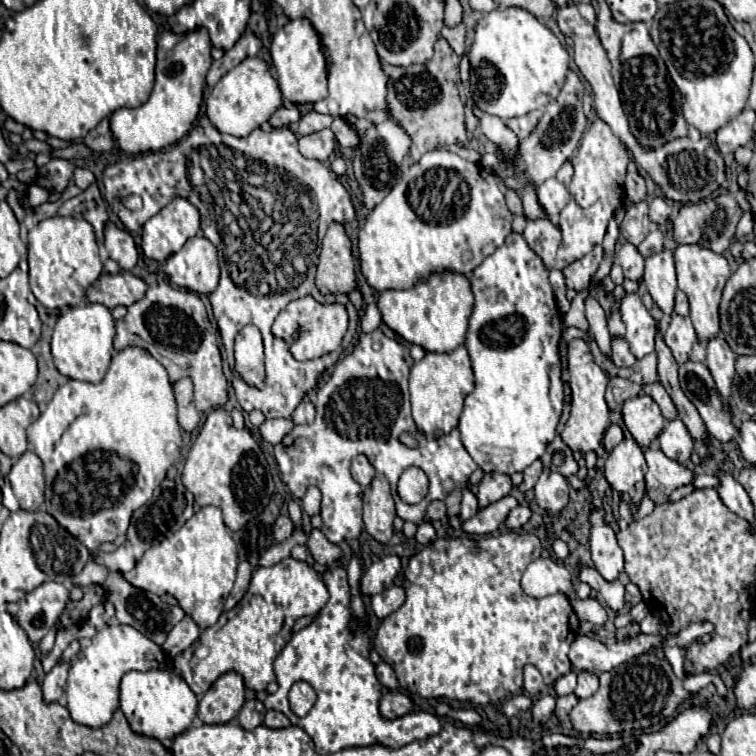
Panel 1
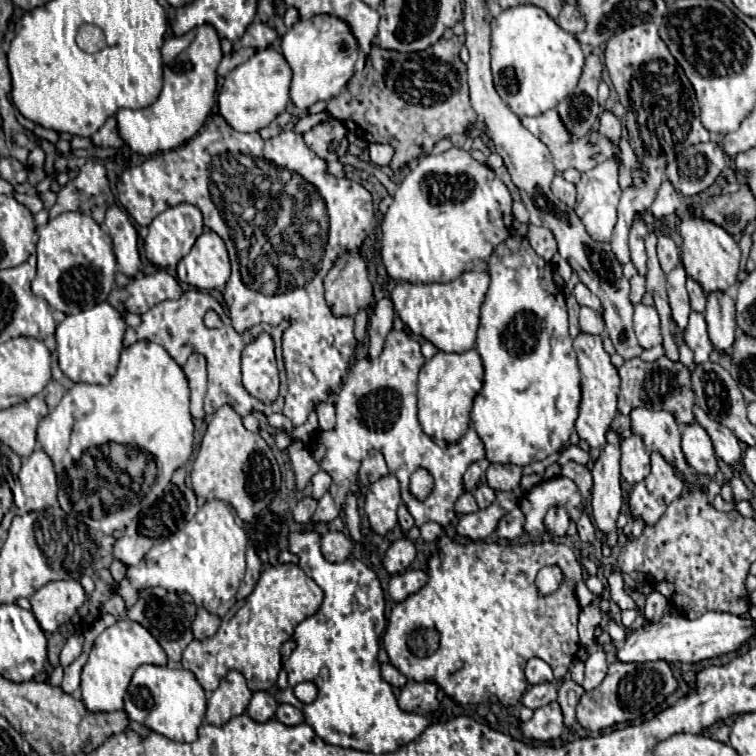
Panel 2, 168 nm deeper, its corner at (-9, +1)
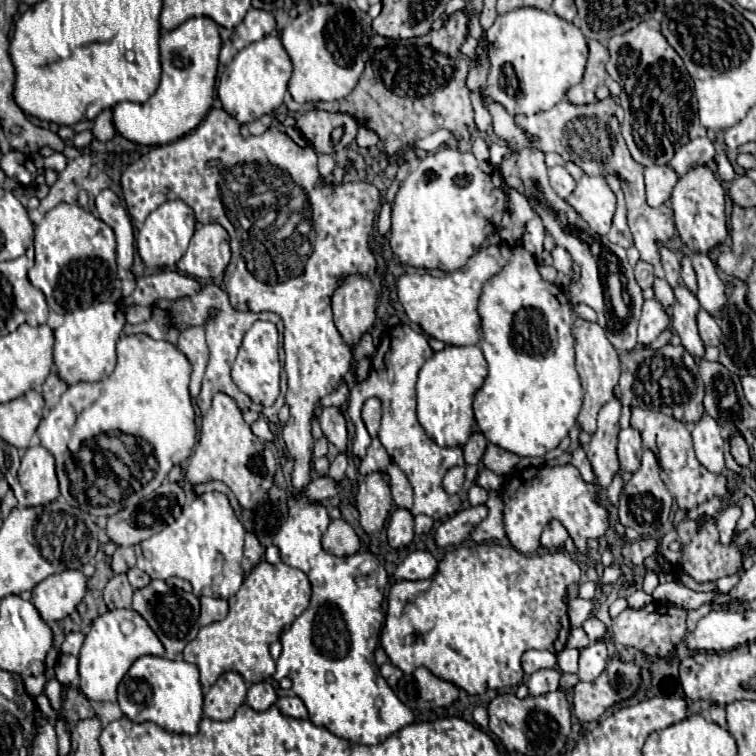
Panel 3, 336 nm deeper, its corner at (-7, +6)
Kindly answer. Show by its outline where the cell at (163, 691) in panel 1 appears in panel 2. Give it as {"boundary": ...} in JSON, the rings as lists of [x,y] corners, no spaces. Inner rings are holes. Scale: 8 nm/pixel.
{"boundary":[[[141,665],[129,683],[125,695],[125,713],[155,733],[183,743],[197,739],[197,729],[205,717],[205,691],[197,677],[187,669],[171,669],[167,665]]]}

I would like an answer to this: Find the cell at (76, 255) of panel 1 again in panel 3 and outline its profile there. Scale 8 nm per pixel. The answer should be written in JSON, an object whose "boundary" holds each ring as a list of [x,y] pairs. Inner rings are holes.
{"boundary":[[[59,204],[45,214],[43,222],[35,226],[34,251],[35,266],[33,272],[29,270],[29,280],[33,280],[33,286],[41,288],[61,308],[87,308],[95,302],[105,302],[111,298],[113,286],[117,282],[115,234],[111,232],[111,228],[107,228],[107,224],[103,224],[103,220],[85,212],[77,204]]]}

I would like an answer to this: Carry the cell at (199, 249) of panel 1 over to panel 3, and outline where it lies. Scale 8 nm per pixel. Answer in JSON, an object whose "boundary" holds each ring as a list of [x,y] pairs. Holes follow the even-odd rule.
{"boundary":[[[197,226],[187,252],[177,262],[177,270],[199,280],[217,278],[227,268],[229,256],[229,236],[223,226]]]}

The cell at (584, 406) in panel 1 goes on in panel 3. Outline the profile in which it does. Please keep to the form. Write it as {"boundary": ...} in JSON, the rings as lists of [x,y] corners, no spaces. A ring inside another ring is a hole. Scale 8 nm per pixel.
{"boundary":[[[577,318],[573,324],[573,338],[575,338],[577,372],[581,376],[581,384],[585,390],[585,400],[583,400],[583,408],[579,412],[577,422],[581,430],[585,430],[587,434],[593,434],[597,428],[597,412],[615,396],[615,386],[619,382],[621,366],[619,366],[619,358],[613,344],[607,340],[607,334],[599,324]]]}

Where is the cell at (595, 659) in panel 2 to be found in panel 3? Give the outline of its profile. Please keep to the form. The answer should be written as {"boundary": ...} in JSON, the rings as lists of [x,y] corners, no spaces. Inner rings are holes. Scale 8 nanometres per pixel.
{"boundary":[[[591,642],[587,648],[581,650],[579,656],[579,680],[593,682],[607,666],[607,648],[603,642]]]}

